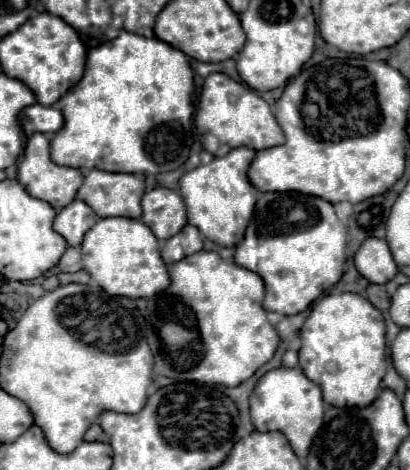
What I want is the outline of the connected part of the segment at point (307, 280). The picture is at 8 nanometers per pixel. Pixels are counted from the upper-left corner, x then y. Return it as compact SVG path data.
M267 192L259 196L245 238L235 248L235 264L263 278L267 312L293 316L341 280L345 244L347 228L337 218L333 204L299 192Z

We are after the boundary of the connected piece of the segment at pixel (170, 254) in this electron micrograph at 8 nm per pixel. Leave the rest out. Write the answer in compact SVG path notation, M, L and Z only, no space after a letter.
M187 224L179 234L163 242L161 256L165 264L173 264L175 260L183 260L183 256L191 256L191 252L199 250L203 250L203 238L195 226Z

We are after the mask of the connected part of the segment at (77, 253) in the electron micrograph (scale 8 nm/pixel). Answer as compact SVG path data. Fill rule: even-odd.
M67 248L65 254L59 260L59 270L61 272L79 272L83 268L81 264L81 248Z

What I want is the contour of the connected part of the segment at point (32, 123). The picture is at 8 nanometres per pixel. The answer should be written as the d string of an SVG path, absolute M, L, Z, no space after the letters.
M33 104L33 106L27 106L19 114L19 126L23 128L23 132L27 136L33 132L55 134L63 126L63 114L61 114L61 110L57 110L53 106Z

